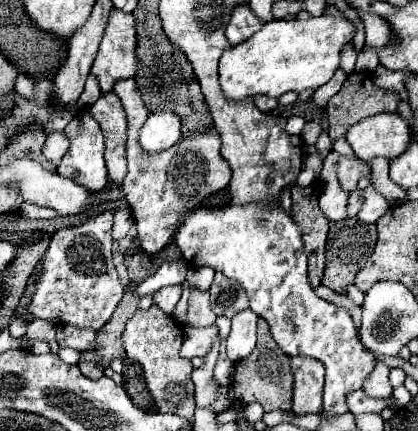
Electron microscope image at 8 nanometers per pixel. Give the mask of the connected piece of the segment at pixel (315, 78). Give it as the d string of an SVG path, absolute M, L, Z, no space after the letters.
M309 17L291 21L271 21L251 39L227 49L219 61L219 81L227 99L269 95L279 97L287 91L301 93L325 85L341 67L339 53L355 37L355 25L345 17Z

